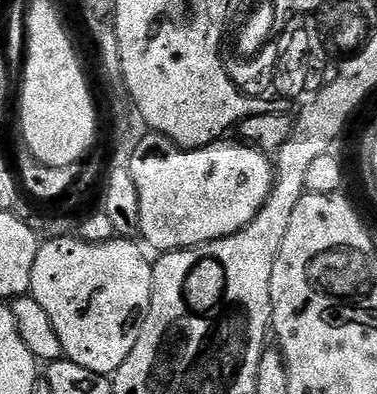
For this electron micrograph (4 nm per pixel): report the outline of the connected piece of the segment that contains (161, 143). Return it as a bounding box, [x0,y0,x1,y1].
[128,133,273,253]

